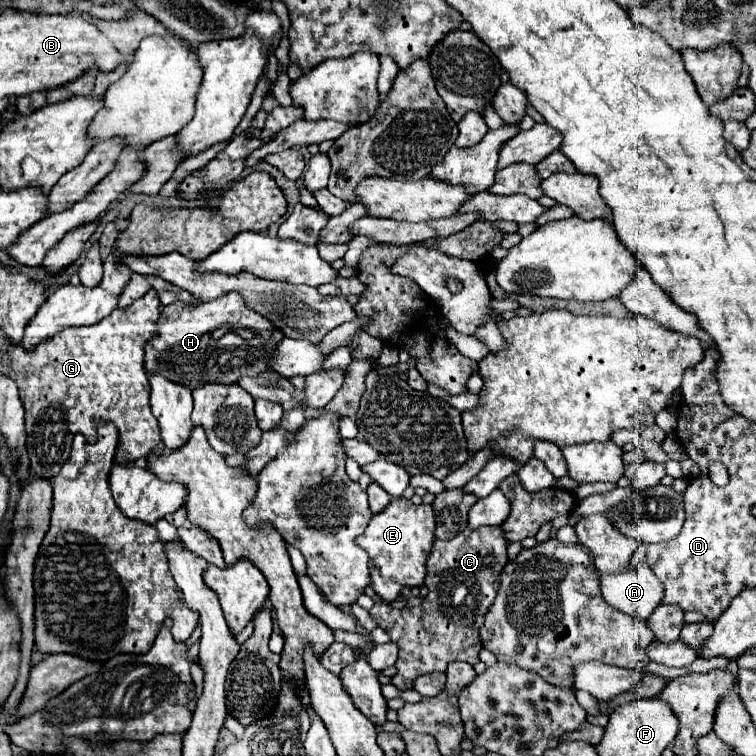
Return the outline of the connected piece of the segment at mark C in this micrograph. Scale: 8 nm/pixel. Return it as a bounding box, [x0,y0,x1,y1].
[373,527,507,689]

